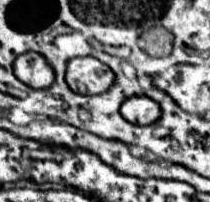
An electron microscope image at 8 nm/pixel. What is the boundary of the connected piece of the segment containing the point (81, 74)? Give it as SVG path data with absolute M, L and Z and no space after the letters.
M93 56L75 58L67 64L67 84L79 94L101 94L115 84L113 70Z

